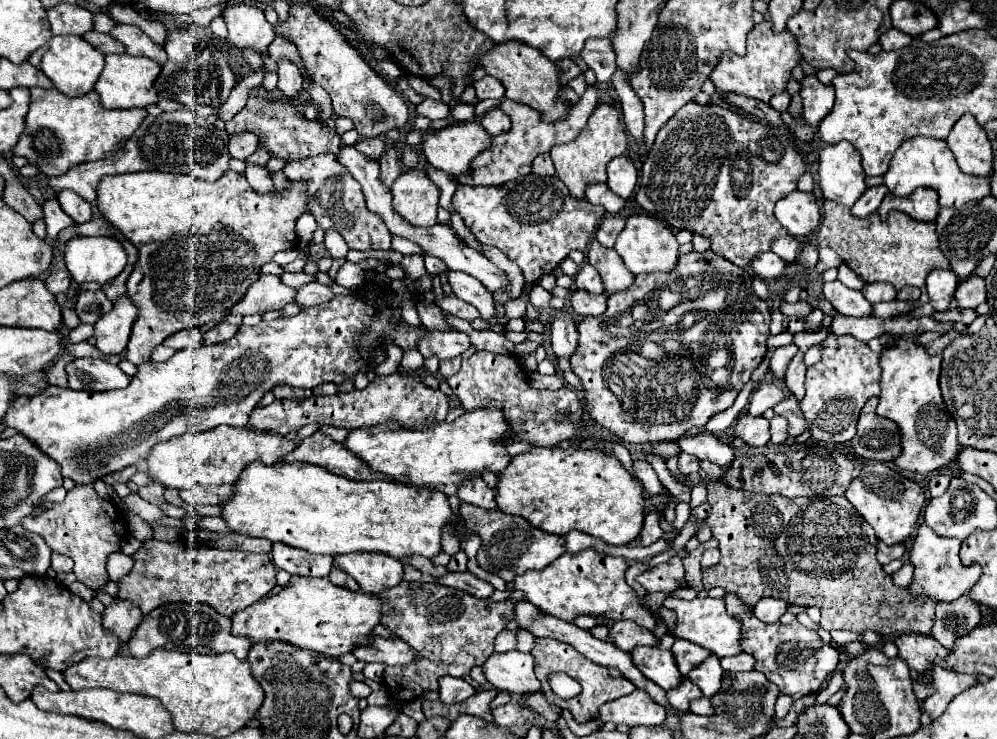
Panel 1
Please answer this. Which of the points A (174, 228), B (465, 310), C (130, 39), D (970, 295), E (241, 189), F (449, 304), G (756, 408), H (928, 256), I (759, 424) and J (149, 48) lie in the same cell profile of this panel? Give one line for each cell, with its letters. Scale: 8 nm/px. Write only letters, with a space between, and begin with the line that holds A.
A E
B F
C J
D
G
H
I

